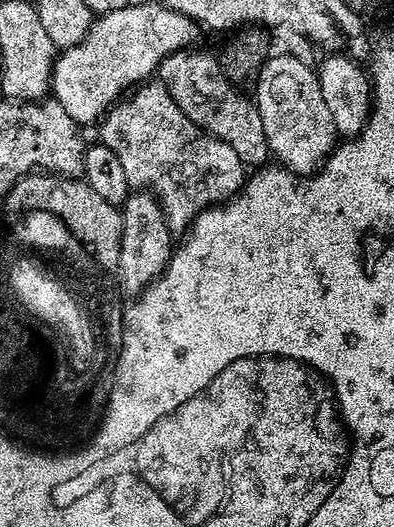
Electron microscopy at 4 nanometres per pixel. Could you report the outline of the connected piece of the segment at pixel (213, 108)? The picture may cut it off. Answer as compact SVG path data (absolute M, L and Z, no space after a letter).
M182 50L165 56L159 69L160 83L168 88L175 106L179 106L179 110L183 110L183 114L187 114L187 118L191 118L191 122L195 122L204 132L210 132L215 138L227 142L227 146L231 146L231 150L235 150L235 154L239 154L239 158L246 166L264 165L268 161L265 159L270 159L271 153L267 138L263 134L263 118L259 118L256 103L250 97L248 100L241 93L244 91L226 78L220 59L214 53L212 56L209 52L193 51L197 50Z

